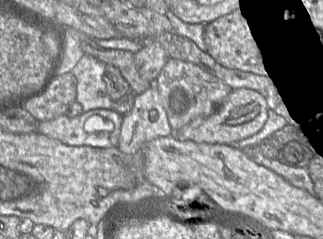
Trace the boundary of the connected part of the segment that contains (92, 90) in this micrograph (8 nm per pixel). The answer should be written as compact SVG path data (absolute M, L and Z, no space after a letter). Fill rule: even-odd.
M84 54L72 69L71 73L76 79L76 101L83 108L83 112L94 109L113 110L114 102L107 93L107 87L103 80L106 64L98 59Z

